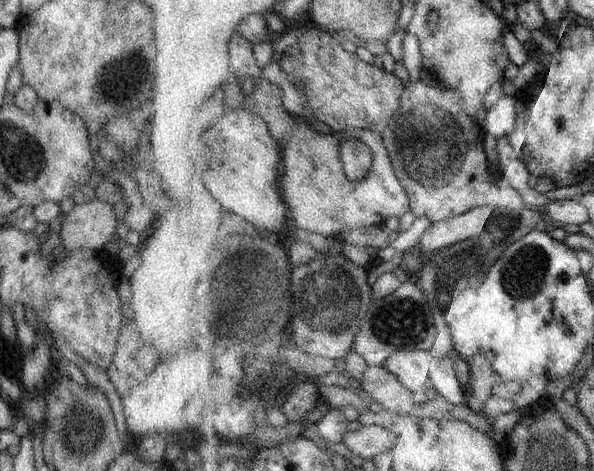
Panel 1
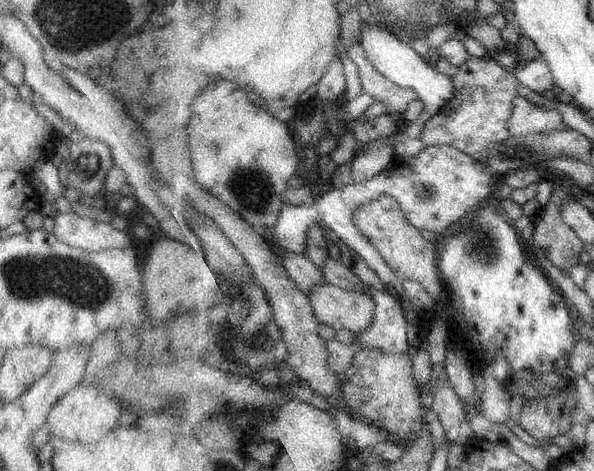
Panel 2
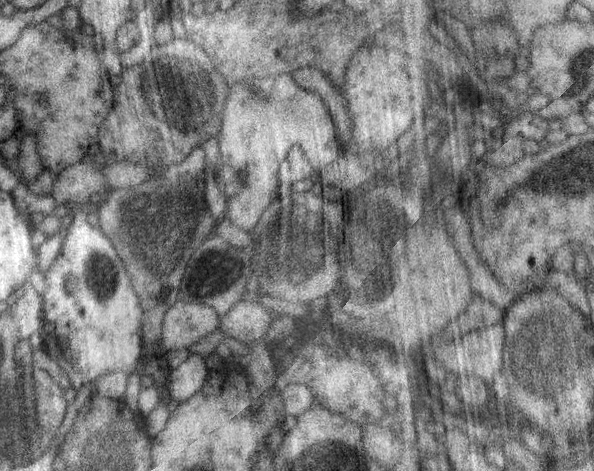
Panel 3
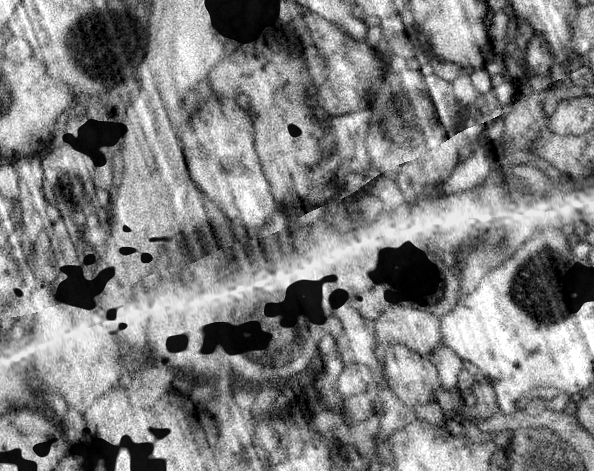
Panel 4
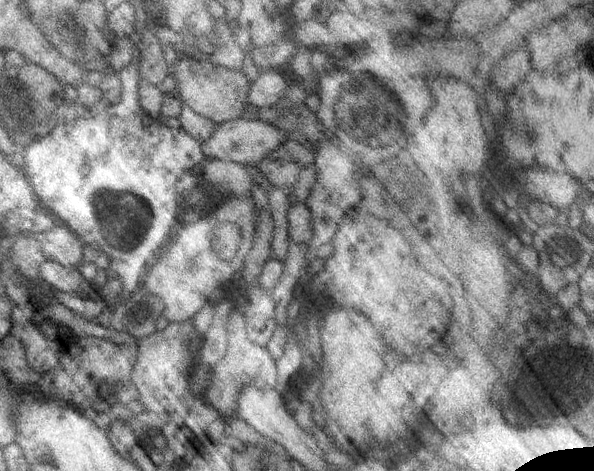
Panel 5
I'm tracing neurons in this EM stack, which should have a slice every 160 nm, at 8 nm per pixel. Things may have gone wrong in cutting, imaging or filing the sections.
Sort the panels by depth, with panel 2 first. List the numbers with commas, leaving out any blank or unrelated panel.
2, 5, 4, 1, 3

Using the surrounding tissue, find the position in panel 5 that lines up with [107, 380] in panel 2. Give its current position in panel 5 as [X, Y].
[481, 43]

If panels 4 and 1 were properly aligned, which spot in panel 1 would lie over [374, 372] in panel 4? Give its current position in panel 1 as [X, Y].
[363, 411]

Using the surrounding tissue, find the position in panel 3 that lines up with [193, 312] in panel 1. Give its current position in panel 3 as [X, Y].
[412, 267]

